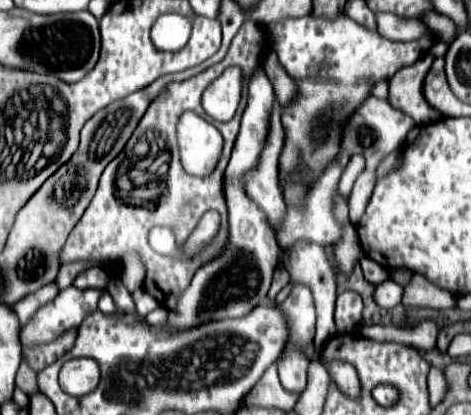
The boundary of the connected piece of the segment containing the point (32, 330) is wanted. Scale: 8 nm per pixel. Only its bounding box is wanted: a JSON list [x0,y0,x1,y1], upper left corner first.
[21,286,101,344]

